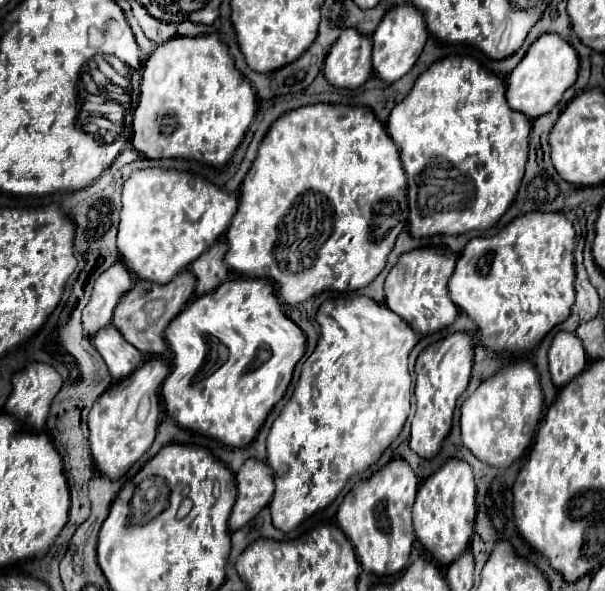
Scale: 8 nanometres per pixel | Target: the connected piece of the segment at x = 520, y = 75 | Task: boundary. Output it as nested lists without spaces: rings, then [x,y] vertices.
[[[541,34],[527,50],[523,60],[511,72],[507,80],[507,102],[513,110],[527,114],[535,120],[541,114],[547,114],[563,96],[563,92],[575,84],[579,70],[577,52],[569,42],[557,38],[557,34]]]

